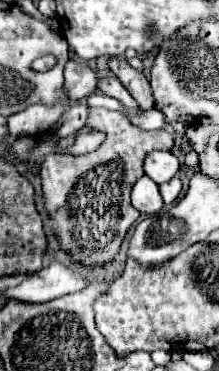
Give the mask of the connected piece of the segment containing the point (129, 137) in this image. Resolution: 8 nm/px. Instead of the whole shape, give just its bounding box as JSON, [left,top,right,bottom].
[42,107,174,269]

